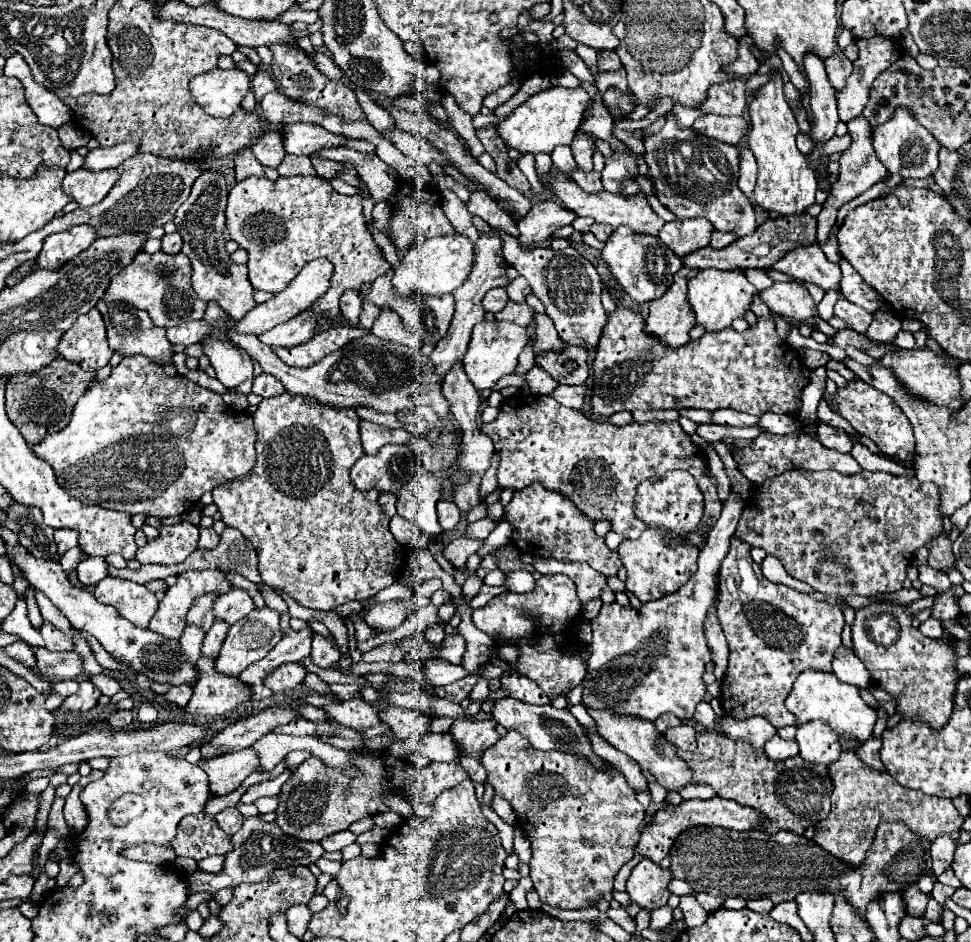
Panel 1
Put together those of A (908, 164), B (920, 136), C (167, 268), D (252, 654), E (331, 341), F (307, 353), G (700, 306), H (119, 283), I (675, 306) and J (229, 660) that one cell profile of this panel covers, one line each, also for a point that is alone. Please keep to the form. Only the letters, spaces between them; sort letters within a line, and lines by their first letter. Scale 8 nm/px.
A B
C H
D J
E F
G
I

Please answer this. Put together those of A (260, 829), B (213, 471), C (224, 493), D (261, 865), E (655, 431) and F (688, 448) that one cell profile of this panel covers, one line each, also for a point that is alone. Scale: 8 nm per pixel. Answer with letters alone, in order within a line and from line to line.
A D
B
C
E F

